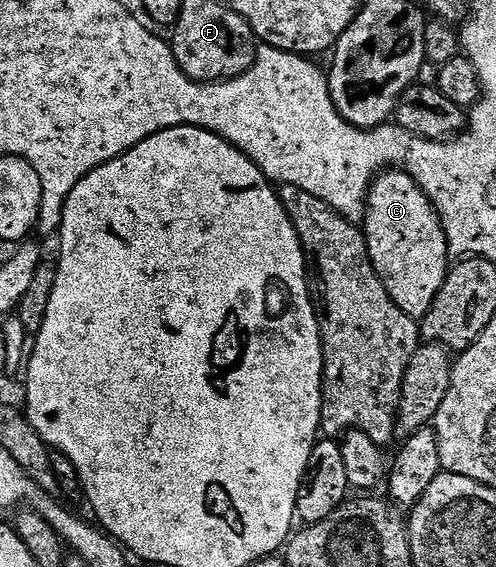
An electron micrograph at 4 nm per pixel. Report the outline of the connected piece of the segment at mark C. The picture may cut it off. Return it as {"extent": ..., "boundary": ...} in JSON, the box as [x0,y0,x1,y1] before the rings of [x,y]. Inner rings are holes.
{"extent":[362,170,450,322],"boundary":[[[385,170],[368,189],[368,207],[362,221],[364,240],[368,243],[370,262],[386,286],[386,294],[394,298],[394,306],[417,322],[434,304],[450,267],[448,239],[436,207],[409,172]]]}

